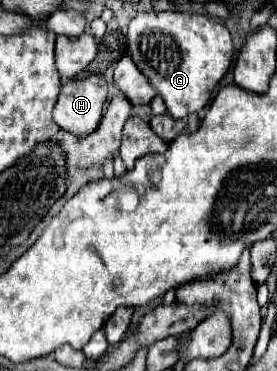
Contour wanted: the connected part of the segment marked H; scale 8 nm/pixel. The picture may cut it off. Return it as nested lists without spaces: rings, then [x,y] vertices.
[[[98,74],[66,82],[52,112],[54,122],[60,126],[60,130],[80,138],[84,134],[92,134],[92,130],[96,130],[100,124],[106,94],[106,80]]]

